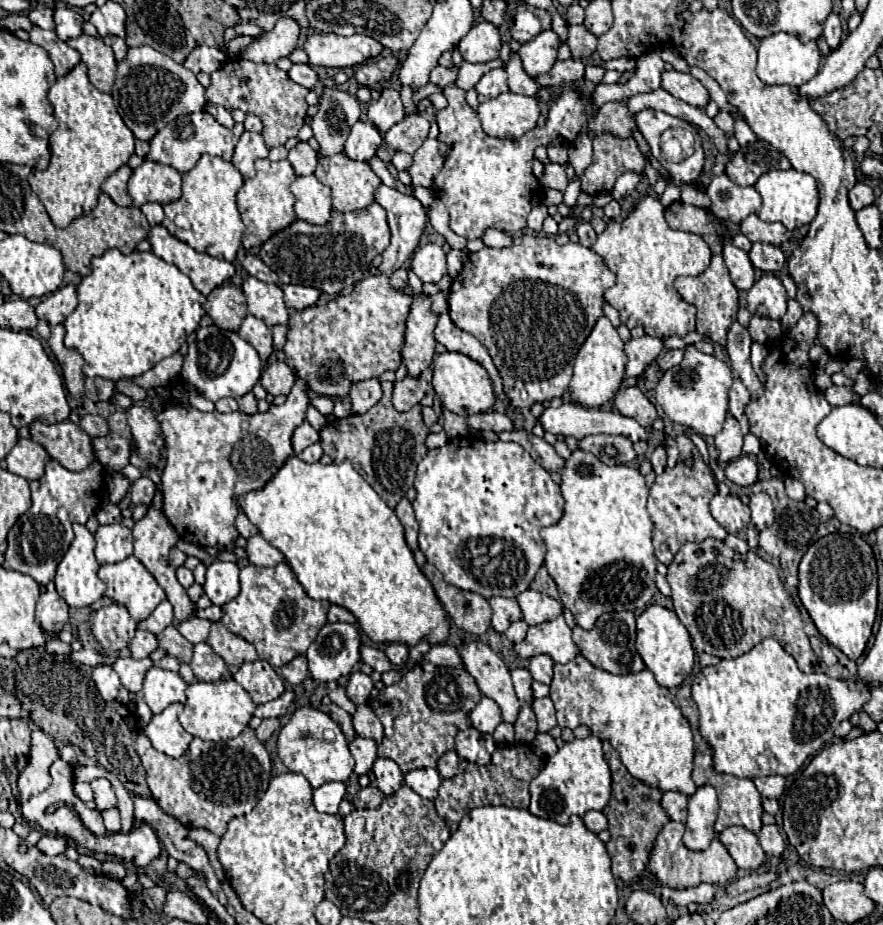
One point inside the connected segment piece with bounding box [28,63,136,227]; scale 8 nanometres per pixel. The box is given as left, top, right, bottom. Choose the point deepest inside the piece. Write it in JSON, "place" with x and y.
{"place":[91,142]}

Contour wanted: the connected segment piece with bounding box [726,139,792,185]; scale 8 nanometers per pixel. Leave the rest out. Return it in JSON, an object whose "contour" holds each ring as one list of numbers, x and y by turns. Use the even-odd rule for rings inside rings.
{"contour":[[760,139,734,153,726,165,728,177,738,185,754,185,760,175,772,169,784,171,792,169,792,165,778,149]]}

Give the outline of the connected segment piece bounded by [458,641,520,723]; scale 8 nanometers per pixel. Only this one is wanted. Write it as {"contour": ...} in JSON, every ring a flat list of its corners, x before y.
{"contour":[[464,641,458,647,458,653,464,669,474,677,482,695,500,705,504,721,514,723,520,711,520,701,514,693,510,671,504,661,490,649,490,645,480,641]]}

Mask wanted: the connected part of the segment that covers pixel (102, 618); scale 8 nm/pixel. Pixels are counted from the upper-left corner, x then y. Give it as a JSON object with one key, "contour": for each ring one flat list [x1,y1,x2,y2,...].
{"contour":[[108,605,102,607,98,611,92,613,92,633,96,637,96,641,106,649,106,651,120,651,128,645,130,641,130,633,128,633,128,625,130,625,130,615,122,605]]}

